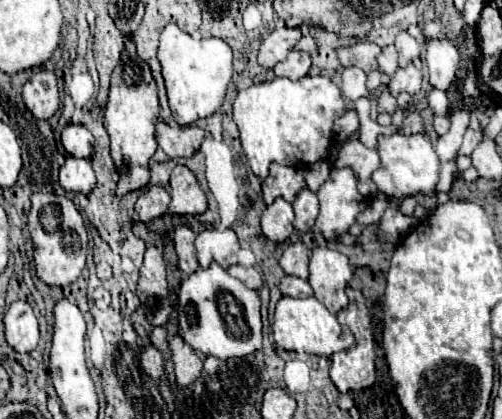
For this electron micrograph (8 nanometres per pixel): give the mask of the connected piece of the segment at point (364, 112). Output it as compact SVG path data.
M359 98L359 132L357 138L367 147L377 148L377 136L391 136L393 132L401 131L393 125L381 126L371 120L369 116L369 100L367 98Z

